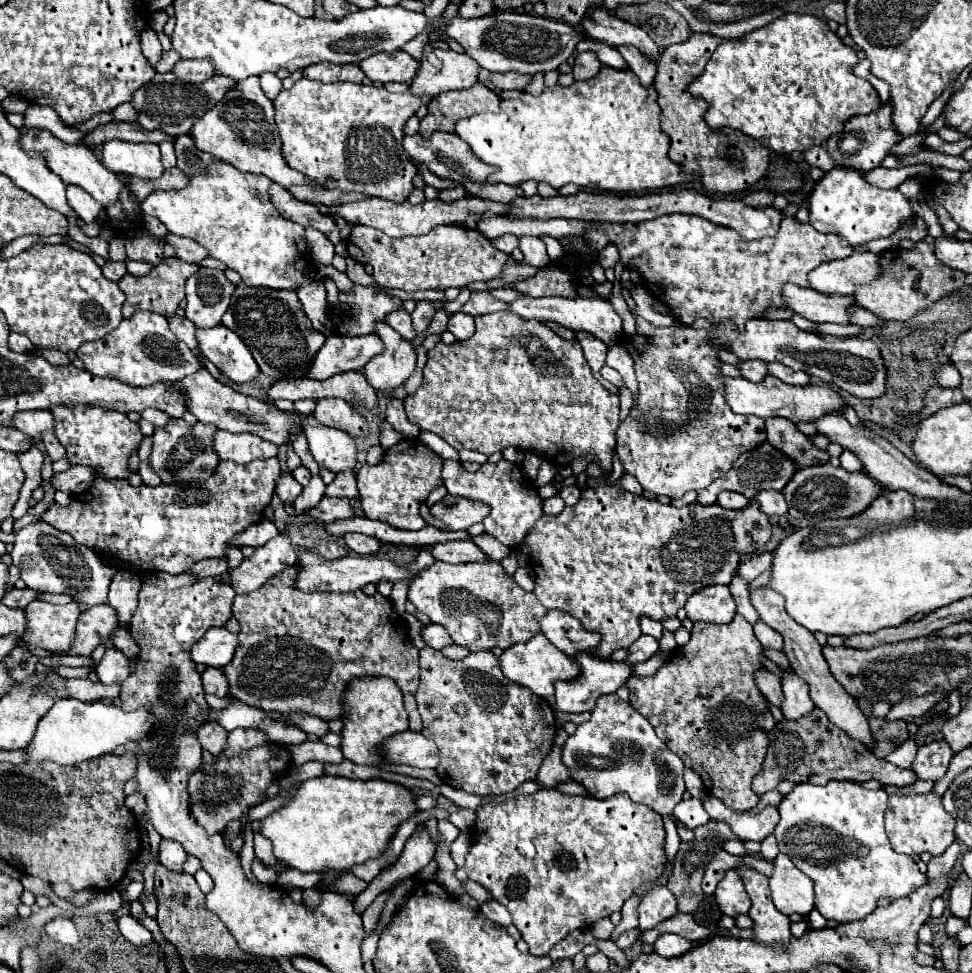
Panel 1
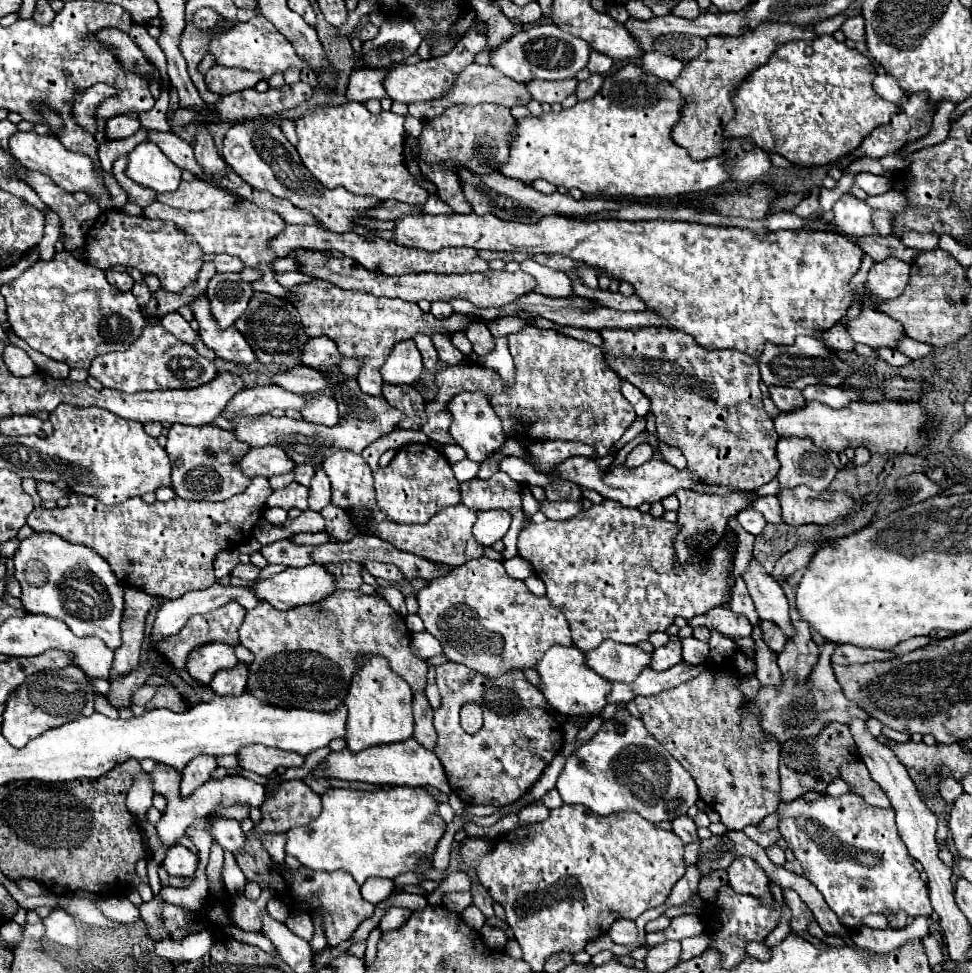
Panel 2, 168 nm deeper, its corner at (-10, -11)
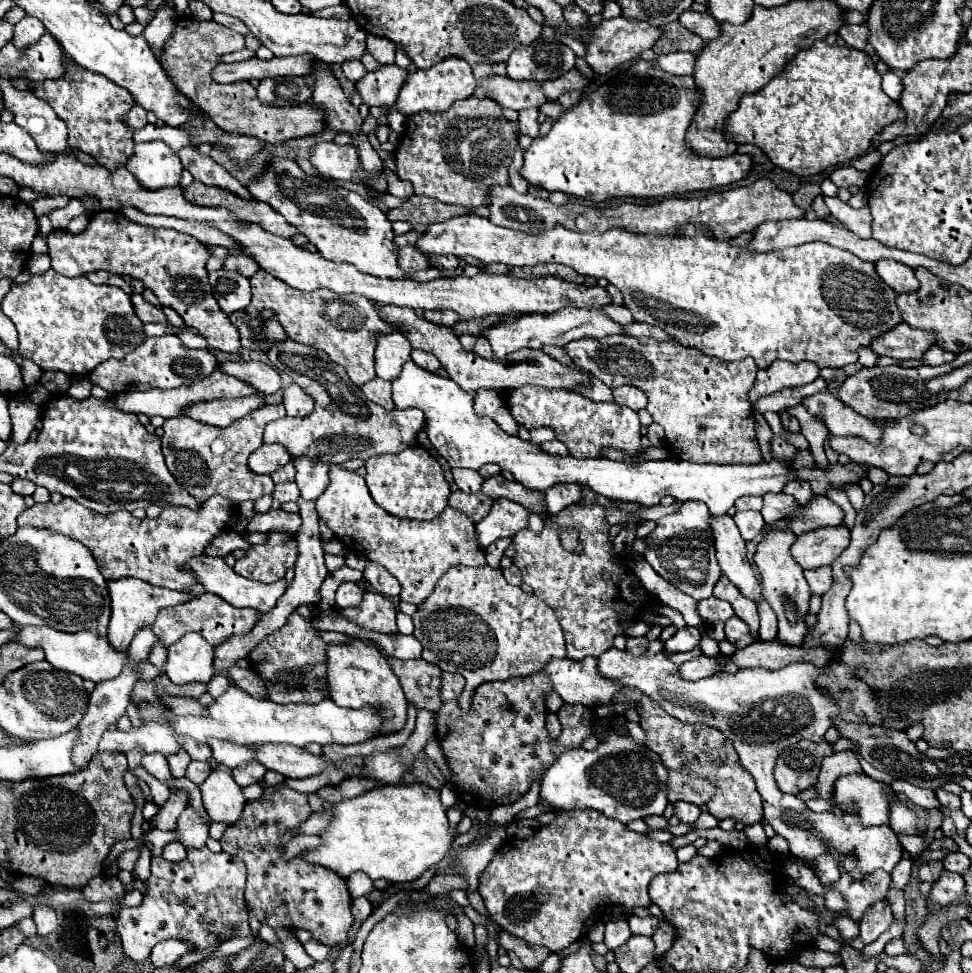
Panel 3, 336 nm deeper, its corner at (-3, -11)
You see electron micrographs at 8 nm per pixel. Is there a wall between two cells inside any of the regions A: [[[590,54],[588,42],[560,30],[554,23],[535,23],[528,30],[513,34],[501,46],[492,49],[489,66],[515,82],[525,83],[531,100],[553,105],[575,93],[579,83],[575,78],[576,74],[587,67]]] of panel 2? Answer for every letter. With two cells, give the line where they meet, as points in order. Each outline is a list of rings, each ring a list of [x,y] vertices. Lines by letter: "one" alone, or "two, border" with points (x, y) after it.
A: two, border (574, 78), (569, 77), (559, 80), (535, 79), (525, 83)

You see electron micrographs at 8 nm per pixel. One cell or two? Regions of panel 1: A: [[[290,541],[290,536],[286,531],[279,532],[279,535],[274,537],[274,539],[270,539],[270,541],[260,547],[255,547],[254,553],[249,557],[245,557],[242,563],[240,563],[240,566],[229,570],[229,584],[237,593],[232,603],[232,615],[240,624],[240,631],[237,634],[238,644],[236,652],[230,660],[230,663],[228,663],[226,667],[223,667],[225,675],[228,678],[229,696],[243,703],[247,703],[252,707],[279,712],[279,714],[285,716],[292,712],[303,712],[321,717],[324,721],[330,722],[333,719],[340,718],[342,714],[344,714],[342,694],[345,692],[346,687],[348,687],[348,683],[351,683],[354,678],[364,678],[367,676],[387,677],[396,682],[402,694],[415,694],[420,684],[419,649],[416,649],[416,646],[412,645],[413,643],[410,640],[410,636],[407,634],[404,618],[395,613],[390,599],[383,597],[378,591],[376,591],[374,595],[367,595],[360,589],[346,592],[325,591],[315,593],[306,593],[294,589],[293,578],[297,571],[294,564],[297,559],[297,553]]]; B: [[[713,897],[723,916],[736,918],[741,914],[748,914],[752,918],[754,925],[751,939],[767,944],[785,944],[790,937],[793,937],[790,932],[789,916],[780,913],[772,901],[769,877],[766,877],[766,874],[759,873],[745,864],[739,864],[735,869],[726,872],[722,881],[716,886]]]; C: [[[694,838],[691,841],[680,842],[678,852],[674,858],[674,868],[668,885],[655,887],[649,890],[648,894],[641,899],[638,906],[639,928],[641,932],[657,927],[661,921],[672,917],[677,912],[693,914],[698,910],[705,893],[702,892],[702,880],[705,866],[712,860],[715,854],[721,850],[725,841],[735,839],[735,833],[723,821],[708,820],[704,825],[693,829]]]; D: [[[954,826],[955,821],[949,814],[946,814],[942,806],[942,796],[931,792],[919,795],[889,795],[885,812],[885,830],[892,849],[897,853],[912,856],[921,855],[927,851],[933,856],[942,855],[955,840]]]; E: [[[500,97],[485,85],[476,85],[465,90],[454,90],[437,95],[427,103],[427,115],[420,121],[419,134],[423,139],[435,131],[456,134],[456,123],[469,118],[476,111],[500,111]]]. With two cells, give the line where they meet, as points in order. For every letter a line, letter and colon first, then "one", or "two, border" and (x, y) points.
A: two, border (293, 565), (268, 578), (257, 589), (248, 593), (237, 594)
B: two, border (735, 868), (739, 874), (743, 889), (750, 899), (748, 913)
C: two, border (667, 886), (667, 889), (674, 897), (678, 911)
D: one
E: one

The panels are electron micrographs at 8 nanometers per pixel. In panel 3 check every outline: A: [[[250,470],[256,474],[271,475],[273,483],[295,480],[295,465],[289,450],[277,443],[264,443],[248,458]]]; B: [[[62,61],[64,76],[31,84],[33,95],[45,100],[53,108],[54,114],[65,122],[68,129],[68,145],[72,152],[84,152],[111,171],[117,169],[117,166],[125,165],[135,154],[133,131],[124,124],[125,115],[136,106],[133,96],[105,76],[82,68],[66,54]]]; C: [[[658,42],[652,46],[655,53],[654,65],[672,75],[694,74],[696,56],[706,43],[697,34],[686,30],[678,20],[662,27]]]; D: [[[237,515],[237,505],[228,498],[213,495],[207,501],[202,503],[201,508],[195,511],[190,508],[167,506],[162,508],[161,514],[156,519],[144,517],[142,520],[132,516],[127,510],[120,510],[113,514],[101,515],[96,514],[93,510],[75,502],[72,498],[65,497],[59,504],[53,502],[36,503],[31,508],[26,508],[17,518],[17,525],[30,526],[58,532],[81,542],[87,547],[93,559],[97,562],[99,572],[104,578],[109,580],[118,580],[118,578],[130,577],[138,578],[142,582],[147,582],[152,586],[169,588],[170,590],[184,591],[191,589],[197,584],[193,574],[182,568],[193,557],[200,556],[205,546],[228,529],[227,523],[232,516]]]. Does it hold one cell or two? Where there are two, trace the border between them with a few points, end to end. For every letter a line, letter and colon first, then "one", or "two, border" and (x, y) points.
A: two, border (292, 461), (288, 461), (269, 474)
B: one
C: two, border (657, 57), (674, 51), (689, 51), (695, 57)
D: one

